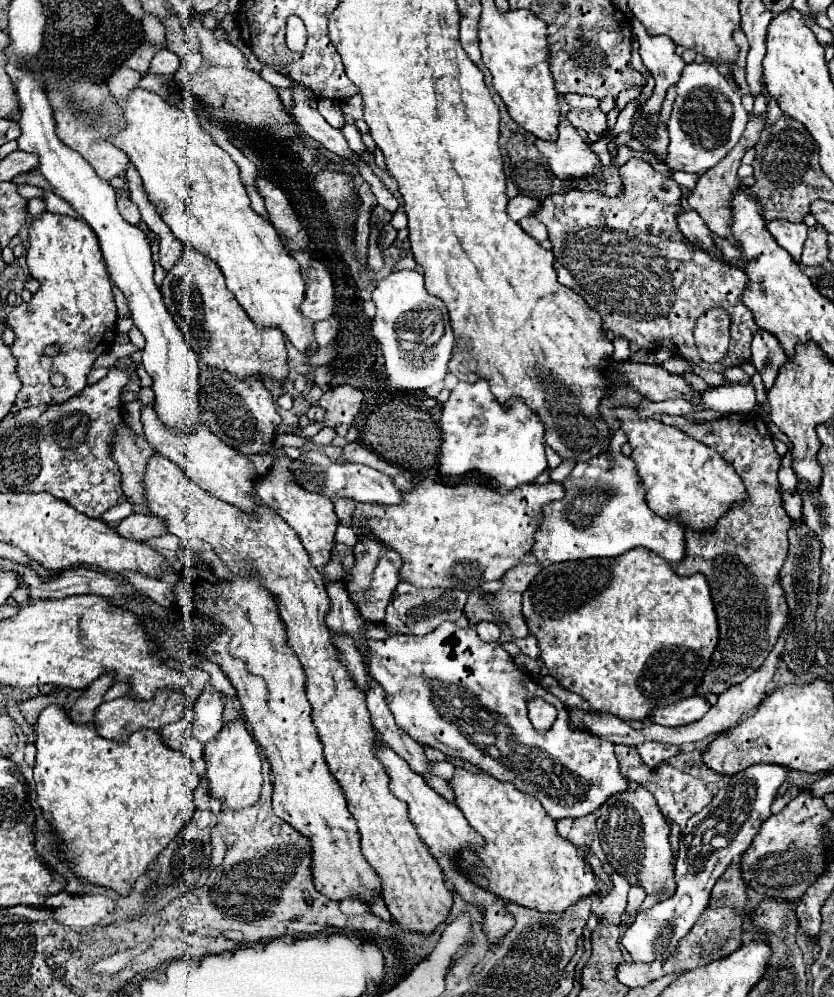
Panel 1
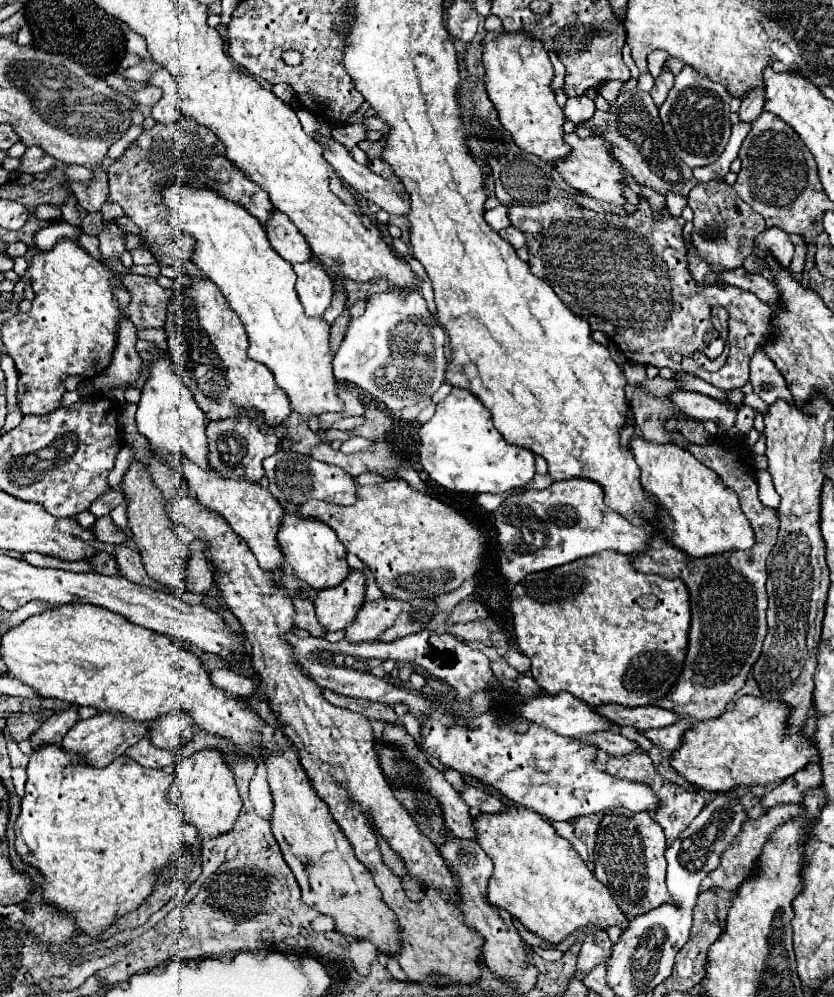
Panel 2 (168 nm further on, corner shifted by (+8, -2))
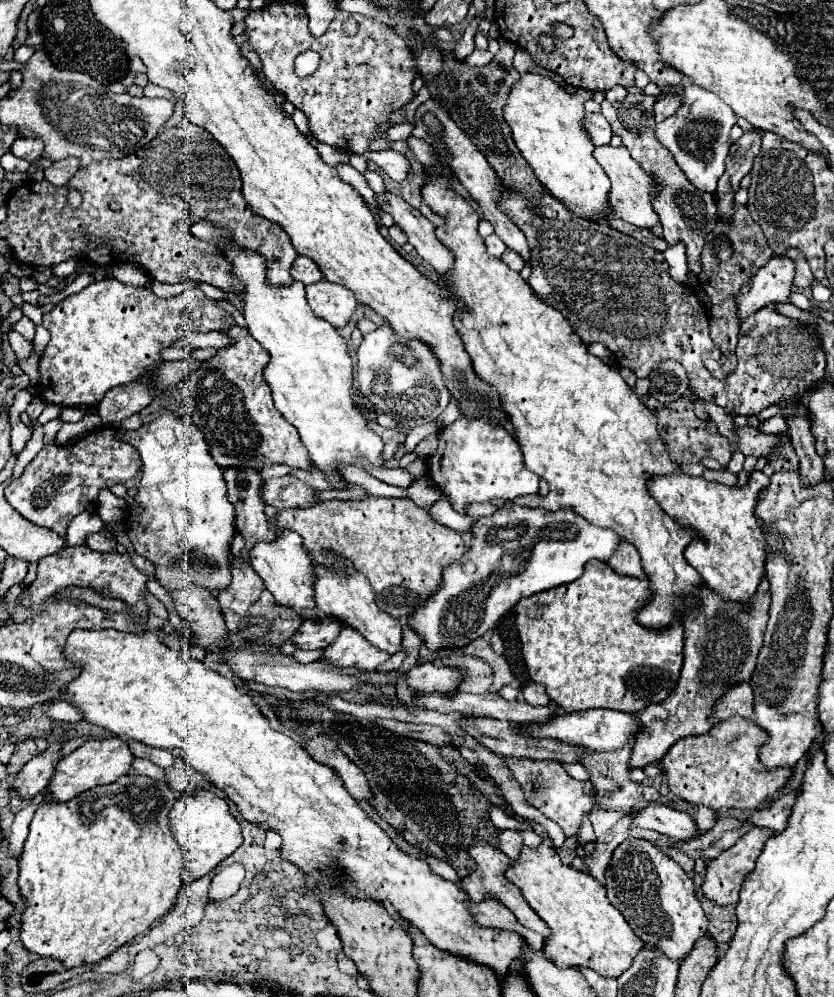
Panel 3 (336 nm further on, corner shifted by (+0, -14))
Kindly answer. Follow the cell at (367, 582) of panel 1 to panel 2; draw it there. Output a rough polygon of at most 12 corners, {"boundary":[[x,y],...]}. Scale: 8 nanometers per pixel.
{"boundary":[[350,569],[340,587],[320,591],[326,631],[348,627],[366,601],[366,575]]}

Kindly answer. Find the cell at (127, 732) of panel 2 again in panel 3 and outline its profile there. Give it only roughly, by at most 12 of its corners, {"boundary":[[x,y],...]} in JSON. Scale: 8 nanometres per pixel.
{"boundary":[[88,739],[60,759],[44,799],[70,801],[126,775],[128,743]]}

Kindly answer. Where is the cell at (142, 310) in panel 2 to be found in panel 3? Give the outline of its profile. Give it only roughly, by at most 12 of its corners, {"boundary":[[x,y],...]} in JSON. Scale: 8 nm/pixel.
{"boundary":[[116,279],[44,315],[38,395],[96,407],[188,333],[234,317],[200,289]]}

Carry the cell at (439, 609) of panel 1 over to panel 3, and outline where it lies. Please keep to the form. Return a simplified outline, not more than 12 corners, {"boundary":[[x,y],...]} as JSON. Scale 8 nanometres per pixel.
{"boundary":[[344,627],[322,659],[374,671],[390,655]]}

